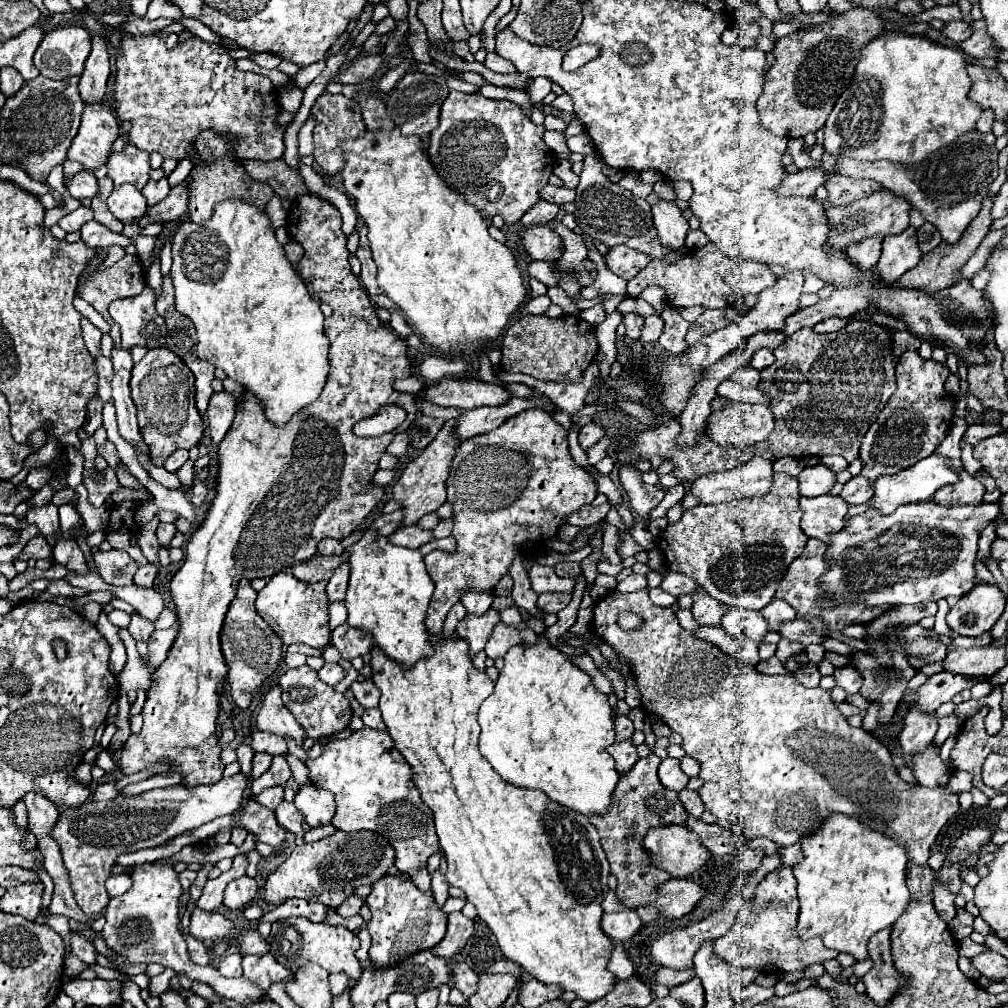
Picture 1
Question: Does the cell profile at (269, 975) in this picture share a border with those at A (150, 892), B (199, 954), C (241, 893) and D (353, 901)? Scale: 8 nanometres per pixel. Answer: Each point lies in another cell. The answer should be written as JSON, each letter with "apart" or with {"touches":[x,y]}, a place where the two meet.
{"A":{"touches":[254,983]},"B":"apart","C":"apart","D":"apart"}

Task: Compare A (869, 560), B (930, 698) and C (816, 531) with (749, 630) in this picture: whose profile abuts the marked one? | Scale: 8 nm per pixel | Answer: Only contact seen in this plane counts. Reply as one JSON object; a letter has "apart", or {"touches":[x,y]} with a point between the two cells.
{"A":"apart","B":"apart","C":"apart"}

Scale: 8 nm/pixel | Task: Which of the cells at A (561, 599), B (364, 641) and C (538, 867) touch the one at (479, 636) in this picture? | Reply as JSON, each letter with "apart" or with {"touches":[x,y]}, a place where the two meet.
{"A":"apart","B":"apart","C":{"touches":[466,641]}}

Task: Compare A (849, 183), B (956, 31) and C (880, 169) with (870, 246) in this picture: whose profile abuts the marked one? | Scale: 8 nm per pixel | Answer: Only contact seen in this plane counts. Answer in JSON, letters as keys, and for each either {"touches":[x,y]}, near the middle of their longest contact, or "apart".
{"A":"apart","B":"apart","C":"apart"}

